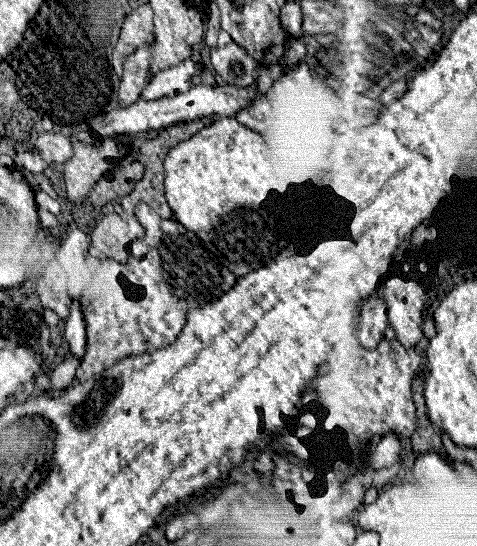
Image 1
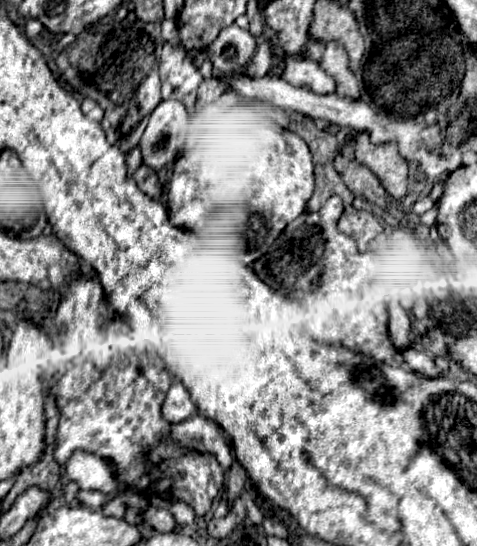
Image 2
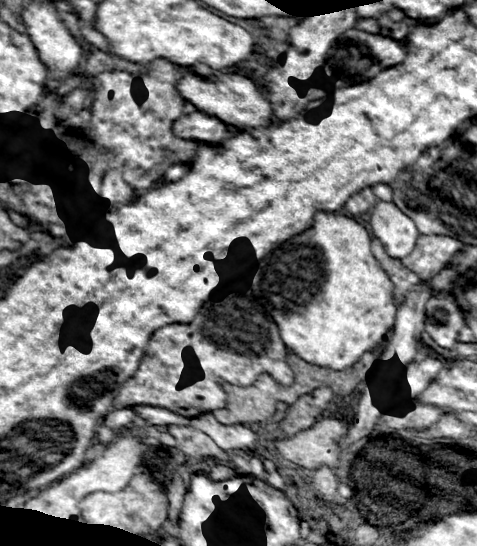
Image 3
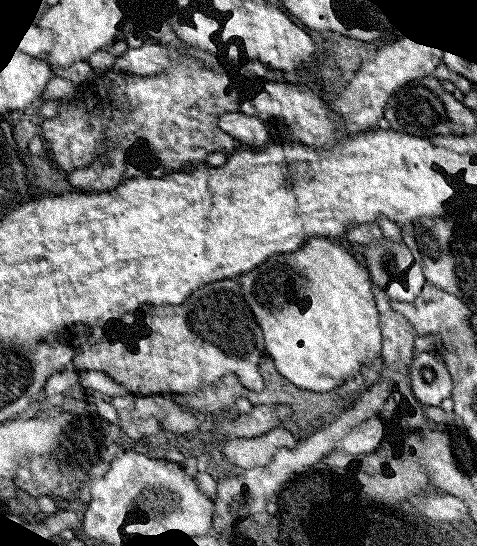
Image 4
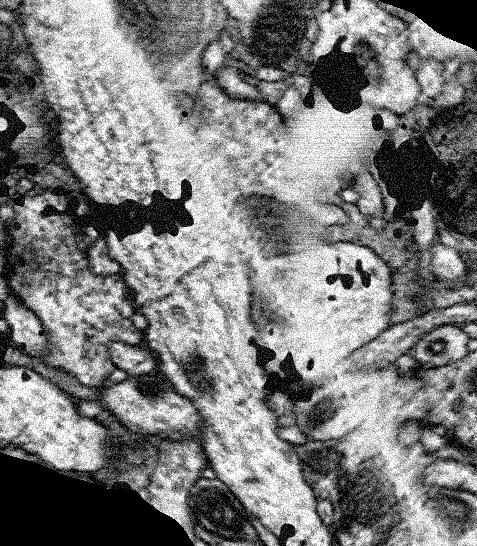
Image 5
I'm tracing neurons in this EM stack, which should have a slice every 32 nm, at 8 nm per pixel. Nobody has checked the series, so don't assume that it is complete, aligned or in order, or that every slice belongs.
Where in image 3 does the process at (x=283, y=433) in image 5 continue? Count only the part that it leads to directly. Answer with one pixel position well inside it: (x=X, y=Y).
(x=385, y=193)

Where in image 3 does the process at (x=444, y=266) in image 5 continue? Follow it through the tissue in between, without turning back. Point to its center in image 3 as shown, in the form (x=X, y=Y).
(x=417, y=373)

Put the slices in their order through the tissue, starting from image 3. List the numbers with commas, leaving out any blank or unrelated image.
3, 1, 2, 4, 5

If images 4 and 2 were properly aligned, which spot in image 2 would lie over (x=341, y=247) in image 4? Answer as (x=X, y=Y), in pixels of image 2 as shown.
(x=169, y=199)

